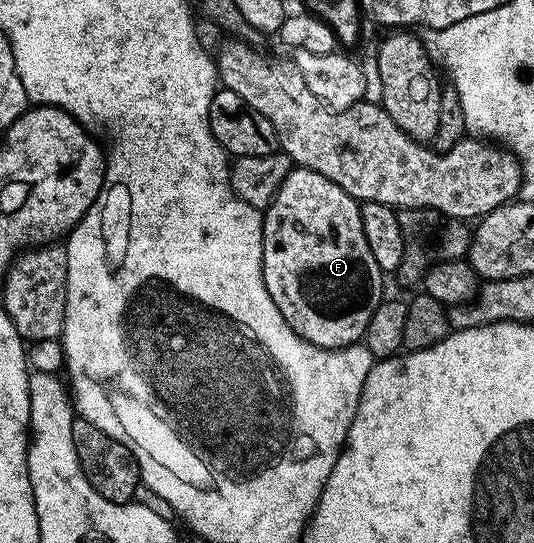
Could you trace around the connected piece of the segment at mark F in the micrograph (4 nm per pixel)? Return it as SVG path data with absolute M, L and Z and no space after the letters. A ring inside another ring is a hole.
M306 167L290 171L269 206L263 211L263 281L271 301L279 305L279 313L311 345L338 351L341 347L360 344L365 338L367 321L380 305L383 273L371 257L367 237L363 237L363 221L358 200L339 189L335 181L327 181Z

